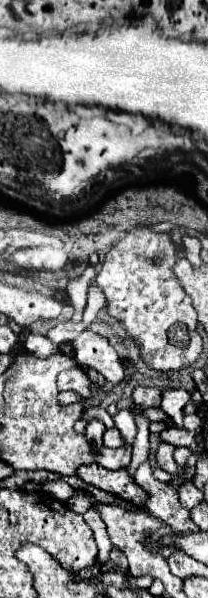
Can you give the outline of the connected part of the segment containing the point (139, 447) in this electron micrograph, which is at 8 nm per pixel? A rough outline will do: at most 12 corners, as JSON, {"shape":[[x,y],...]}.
{"shape":[[136,414],[138,434],[132,444],[128,466],[134,476],[136,464],[150,454],[150,420]]}

